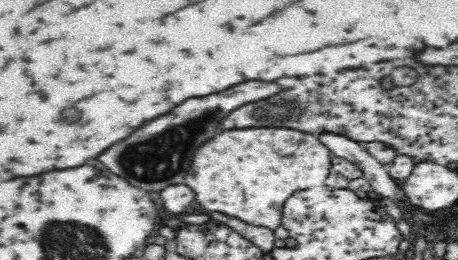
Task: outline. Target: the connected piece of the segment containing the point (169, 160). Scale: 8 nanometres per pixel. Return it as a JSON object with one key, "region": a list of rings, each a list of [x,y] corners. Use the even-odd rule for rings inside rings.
{"region":[[[244,83],[232,89],[226,89],[222,93],[212,93],[208,97],[188,99],[182,105],[168,111],[166,115],[156,117],[154,121],[148,121],[146,125],[142,125],[136,133],[132,133],[132,137],[112,145],[98,159],[100,163],[106,165],[106,169],[124,177],[130,185],[144,191],[158,193],[170,185],[180,185],[184,183],[184,177],[188,175],[192,157],[202,147],[200,143],[206,143],[212,137],[216,137],[216,133],[220,133],[224,119],[230,113],[242,105],[248,105],[250,101],[270,97],[272,93],[276,93],[276,85]]]}

